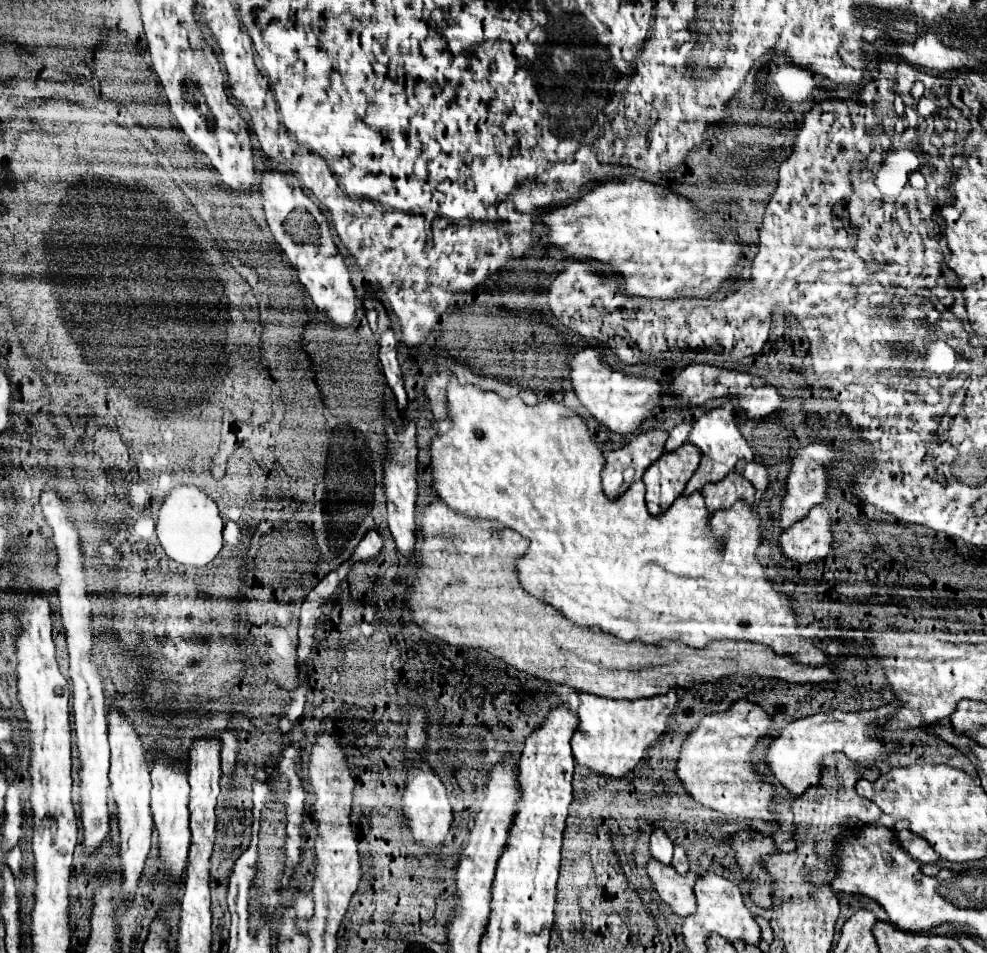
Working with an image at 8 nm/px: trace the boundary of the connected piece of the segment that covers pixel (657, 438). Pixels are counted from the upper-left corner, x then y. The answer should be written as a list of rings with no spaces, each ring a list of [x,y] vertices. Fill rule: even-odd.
[[[646,430],[618,450],[608,452],[602,470],[602,488],[608,496],[620,496],[632,482],[642,480],[646,468],[664,454],[668,432]]]

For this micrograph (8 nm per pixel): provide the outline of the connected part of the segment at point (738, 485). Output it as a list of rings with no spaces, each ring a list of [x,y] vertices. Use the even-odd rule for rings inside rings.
[[[730,472],[720,482],[706,484],[702,488],[702,494],[706,496],[708,510],[714,512],[714,510],[722,510],[722,508],[732,508],[732,504],[740,498],[754,502],[756,490],[752,488],[752,484],[748,484],[748,480],[742,474]]]

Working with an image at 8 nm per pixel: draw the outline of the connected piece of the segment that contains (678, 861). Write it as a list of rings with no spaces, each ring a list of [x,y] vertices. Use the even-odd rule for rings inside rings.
[[[674,846],[672,866],[674,866],[674,868],[680,872],[680,874],[686,874],[686,872],[688,872],[688,856],[686,856],[684,848],[680,848],[680,846]]]

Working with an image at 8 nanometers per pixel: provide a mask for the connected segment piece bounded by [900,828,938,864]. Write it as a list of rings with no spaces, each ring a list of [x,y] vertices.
[[[902,828],[900,832],[902,832],[902,836],[906,838],[906,840],[902,840],[900,844],[906,848],[906,852],[908,852],[912,858],[922,860],[924,864],[934,864],[934,862],[938,860],[936,852],[932,850],[932,846],[930,846],[924,838],[920,838],[920,836],[912,834],[908,828]]]

